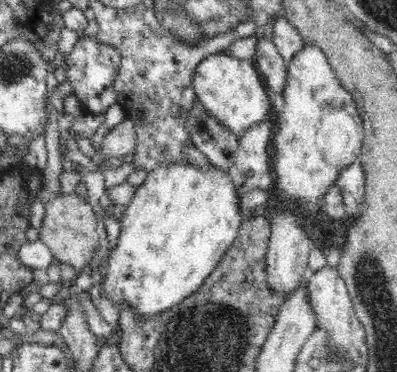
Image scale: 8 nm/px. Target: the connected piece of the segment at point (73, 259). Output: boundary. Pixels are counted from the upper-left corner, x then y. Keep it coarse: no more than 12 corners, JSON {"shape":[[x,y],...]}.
{"shape":[[75,192],[48,198],[39,239],[78,275],[99,223]]}

